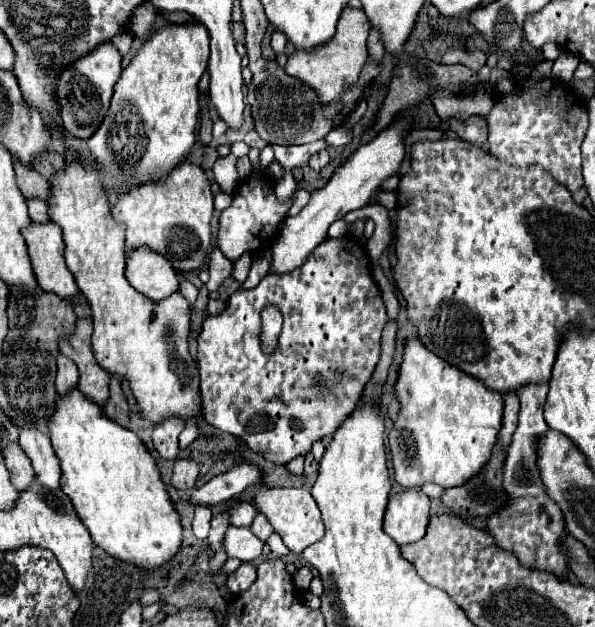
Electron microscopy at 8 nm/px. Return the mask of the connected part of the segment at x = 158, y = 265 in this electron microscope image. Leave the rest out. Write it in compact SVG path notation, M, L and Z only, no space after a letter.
M150 248L128 252L126 280L152 302L160 302L170 294L176 294L180 286L180 278L172 264Z

